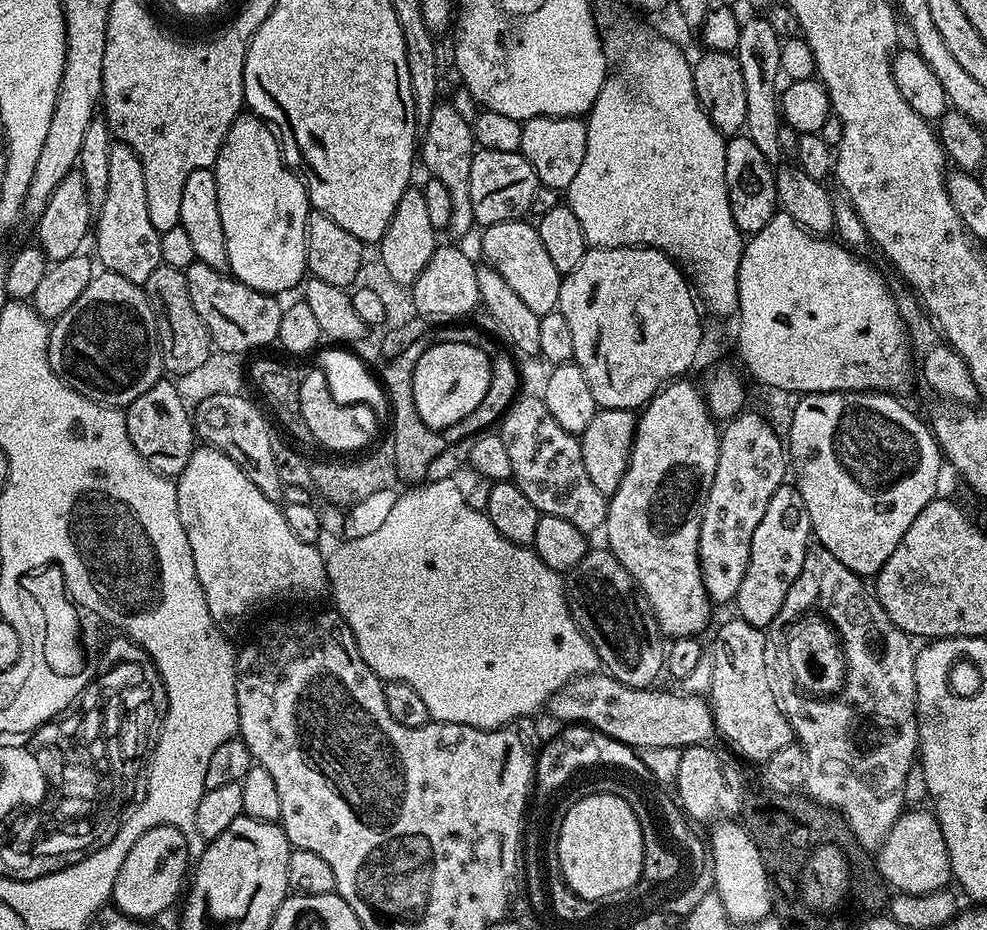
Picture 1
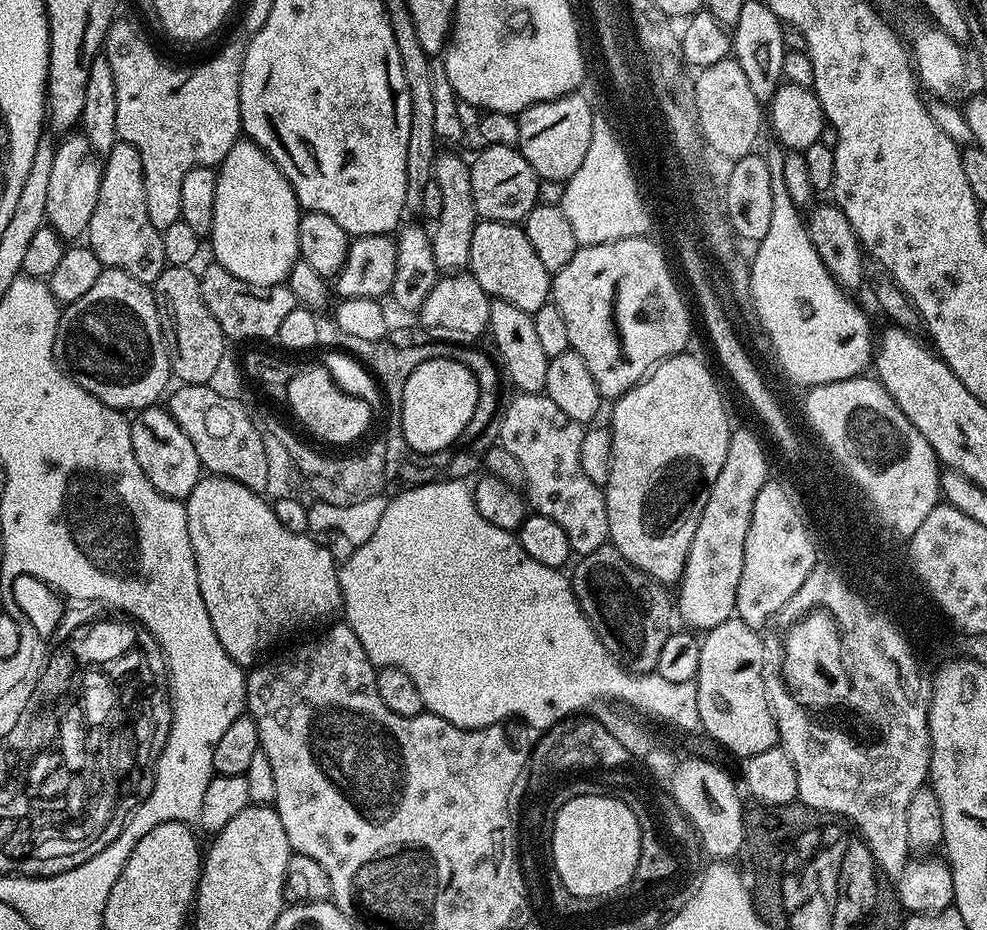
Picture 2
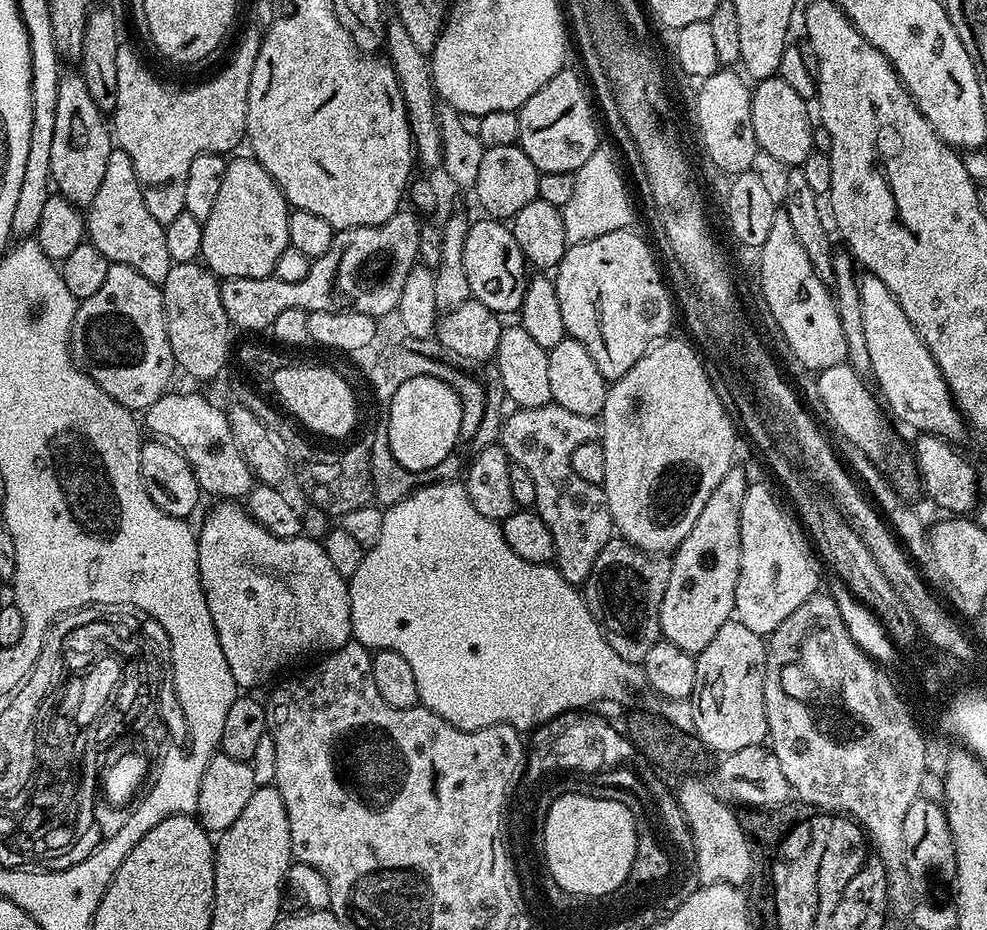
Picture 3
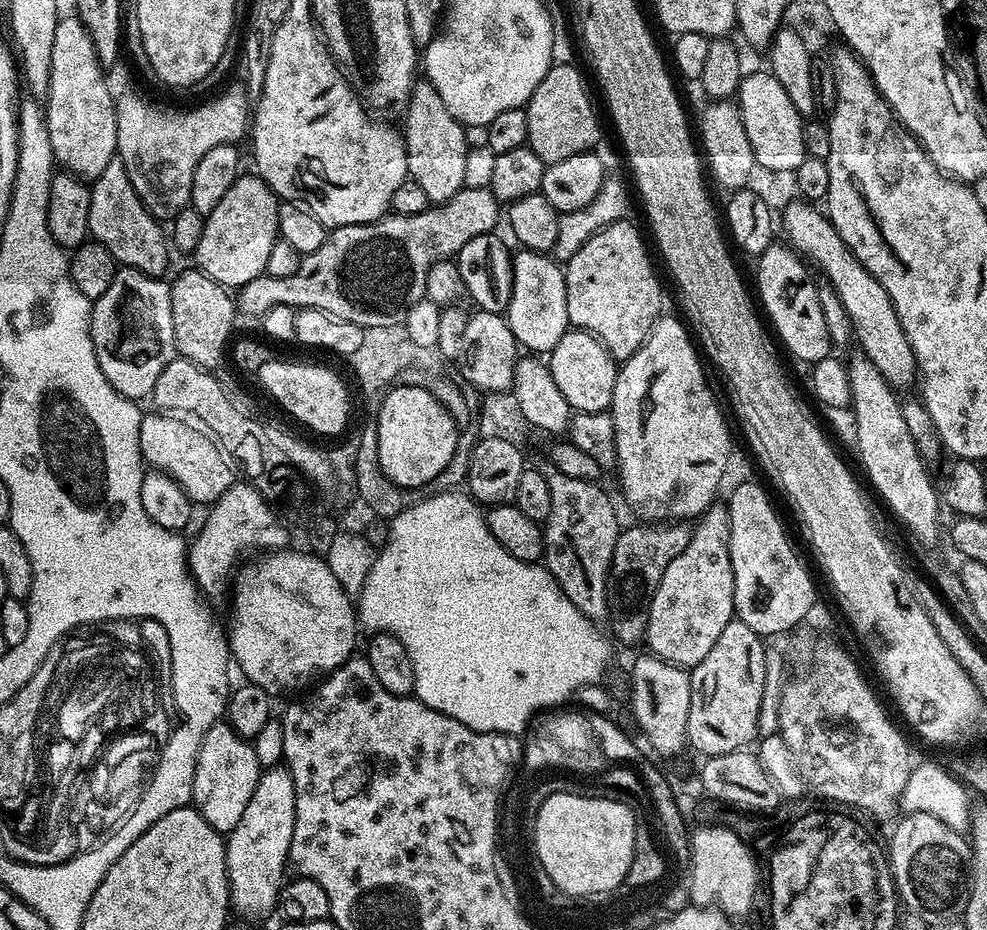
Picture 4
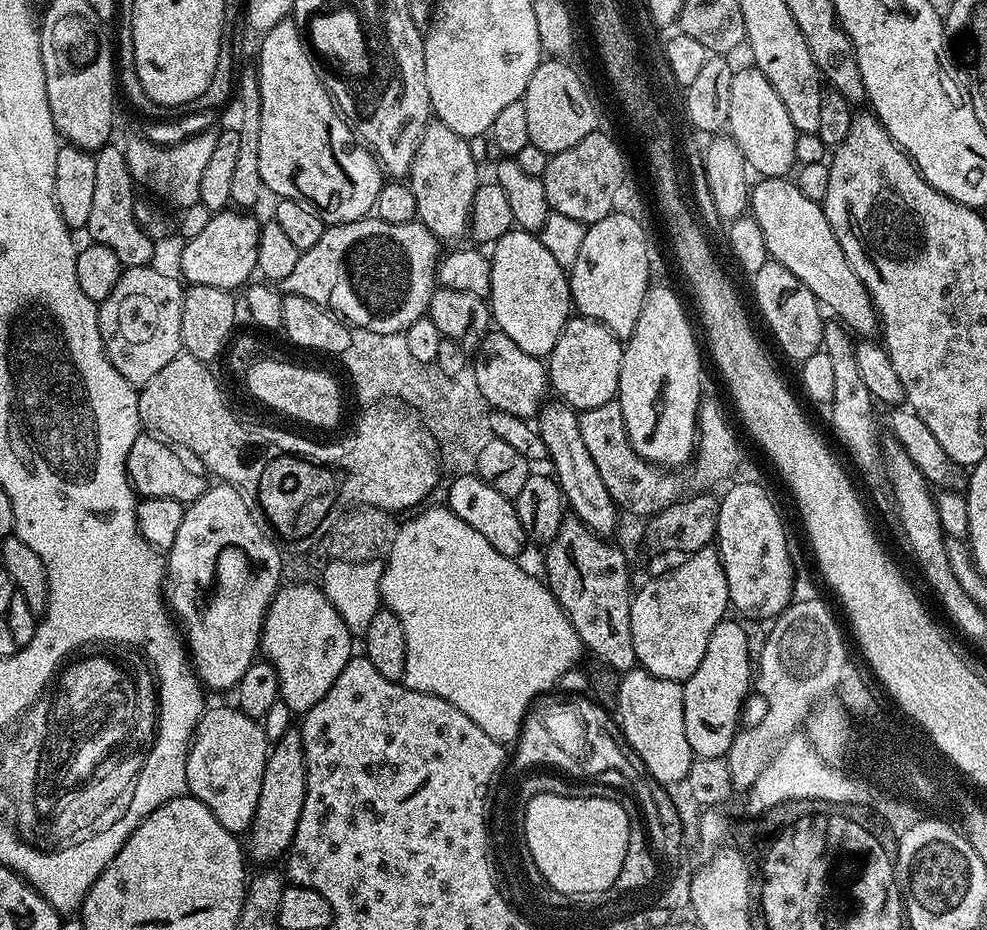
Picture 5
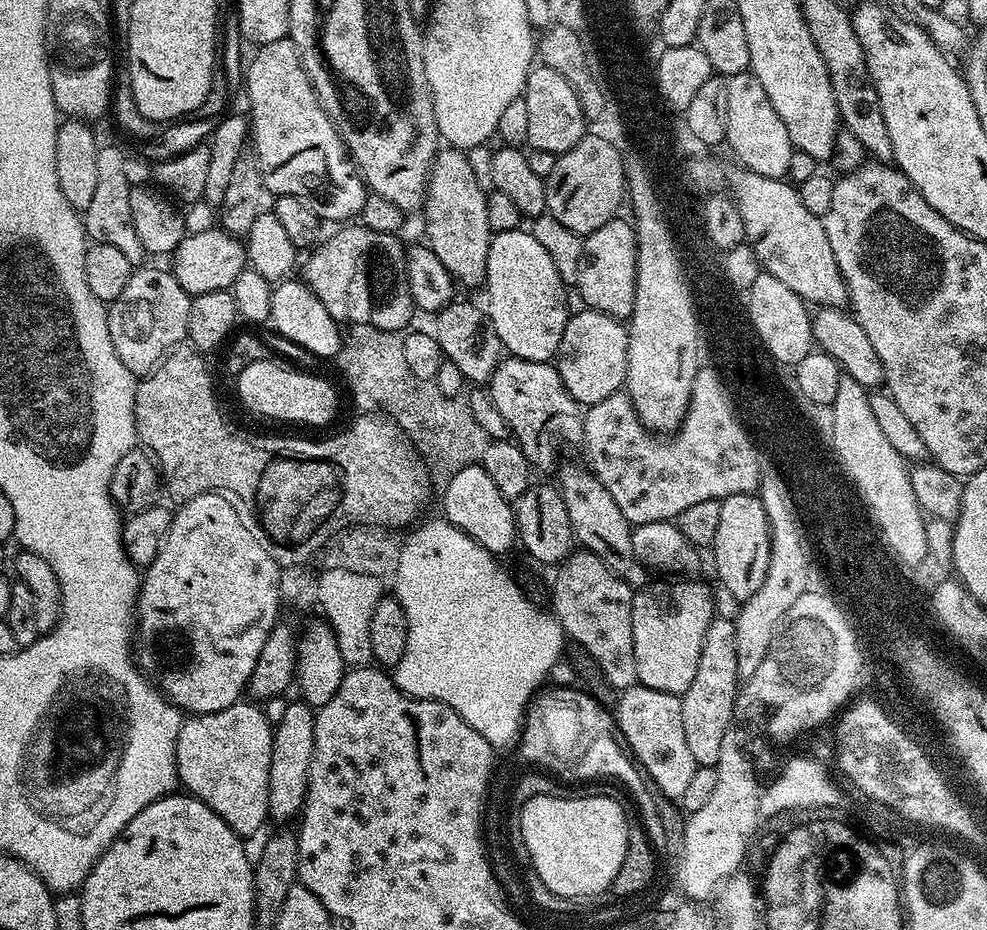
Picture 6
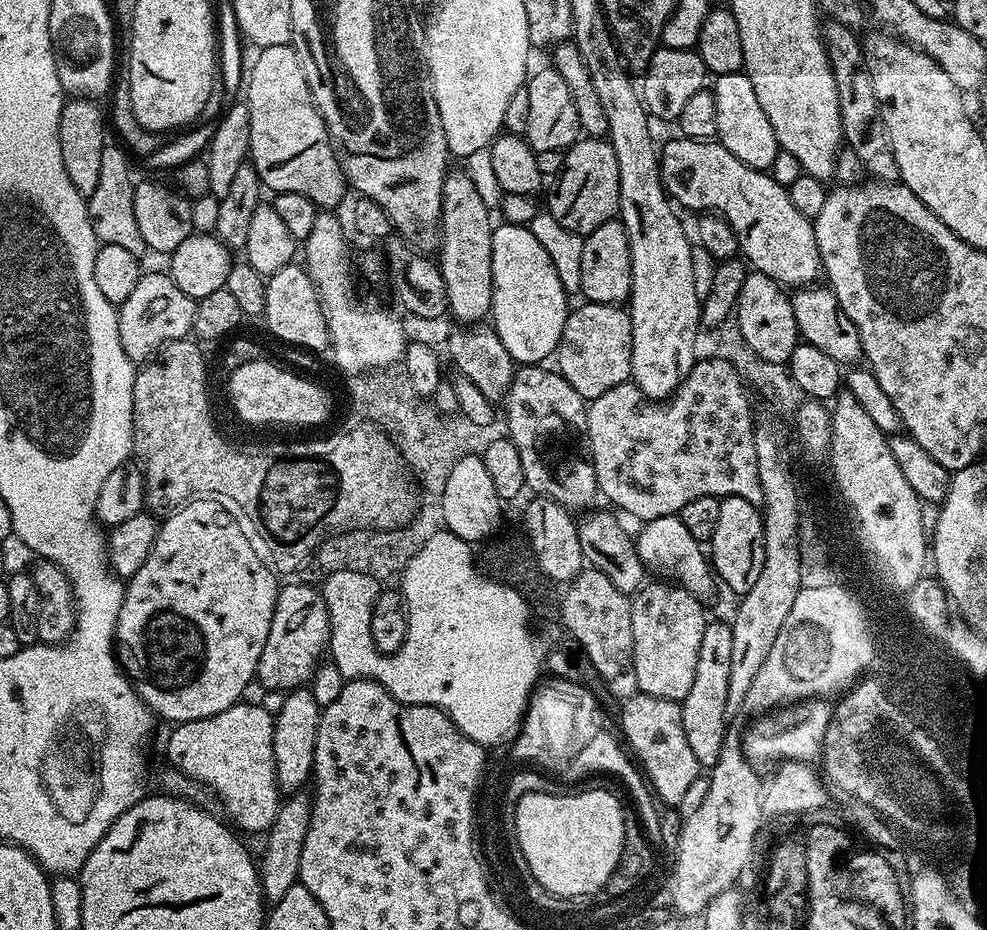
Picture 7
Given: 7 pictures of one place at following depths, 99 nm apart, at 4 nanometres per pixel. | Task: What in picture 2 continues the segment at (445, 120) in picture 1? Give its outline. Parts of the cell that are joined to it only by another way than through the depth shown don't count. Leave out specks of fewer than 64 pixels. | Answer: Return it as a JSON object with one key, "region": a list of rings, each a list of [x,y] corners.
{"region":[[[441,151],[434,162],[432,178],[438,190],[442,190],[442,214],[438,214],[430,228],[434,262],[441,273],[455,274],[469,267],[470,244],[478,223],[474,189],[470,187],[469,161],[464,161],[456,152]]]}

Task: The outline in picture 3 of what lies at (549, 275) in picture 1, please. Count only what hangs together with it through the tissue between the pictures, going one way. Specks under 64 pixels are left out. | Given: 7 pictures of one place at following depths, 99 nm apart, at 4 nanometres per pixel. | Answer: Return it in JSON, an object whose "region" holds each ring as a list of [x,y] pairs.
{"region":[[[483,217],[484,220],[473,221],[467,230],[466,245],[463,250],[463,266],[466,269],[466,278],[469,279],[470,290],[473,299],[476,299],[487,309],[495,312],[496,315],[506,316],[506,314],[517,313],[525,298],[527,288],[528,263],[522,254],[522,250],[515,241],[513,232],[509,225],[496,218]]]}

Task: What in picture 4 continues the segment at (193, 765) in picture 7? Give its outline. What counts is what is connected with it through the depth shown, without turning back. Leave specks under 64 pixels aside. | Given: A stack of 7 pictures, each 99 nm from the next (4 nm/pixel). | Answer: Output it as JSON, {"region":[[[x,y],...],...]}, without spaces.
{"region":[[[217,722],[210,726],[210,730],[206,730],[202,746],[197,752],[194,782],[190,785],[191,803],[202,814],[202,818],[214,826],[214,830],[221,834],[230,833],[234,826],[238,826],[262,771],[253,741],[239,736],[227,722]]]}

